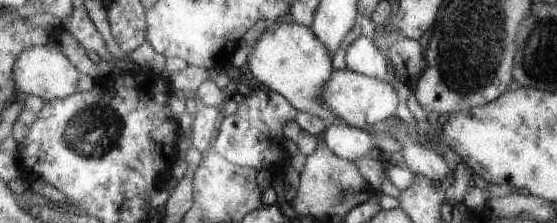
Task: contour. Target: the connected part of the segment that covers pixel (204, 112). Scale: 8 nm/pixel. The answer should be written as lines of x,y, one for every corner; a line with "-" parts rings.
199,106
196,114
193,116
192,124
192,147
201,154
208,150
209,144
215,138
216,128
218,127
221,108
213,106

